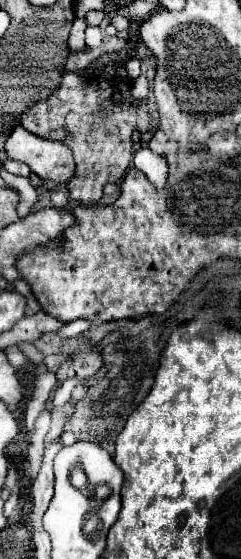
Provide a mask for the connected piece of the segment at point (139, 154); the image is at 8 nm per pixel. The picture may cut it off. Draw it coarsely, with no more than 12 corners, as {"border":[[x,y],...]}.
{"border":[[149,147],[134,153],[134,167],[158,189],[168,177],[168,163]]}

